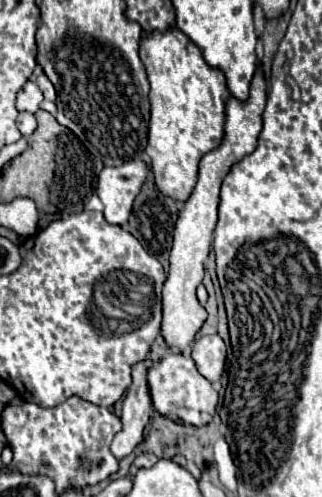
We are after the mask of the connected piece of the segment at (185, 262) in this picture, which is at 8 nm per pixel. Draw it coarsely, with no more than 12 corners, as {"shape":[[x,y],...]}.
{"shape":[[267,84],[225,102],[219,148],[199,162],[173,230],[161,336],[187,352],[197,300],[229,168],[257,146]]}

